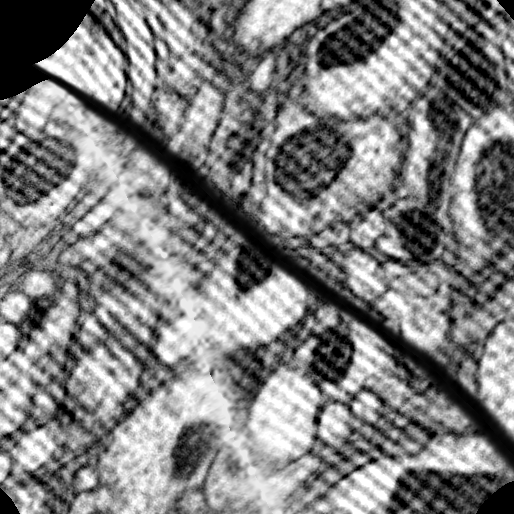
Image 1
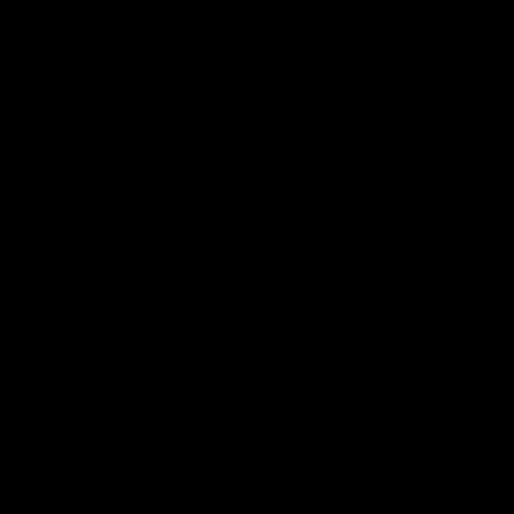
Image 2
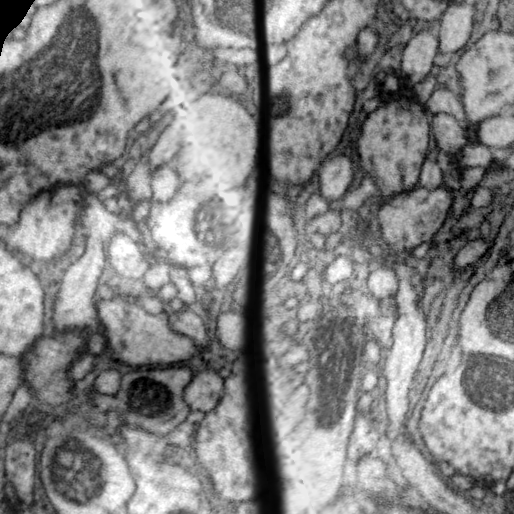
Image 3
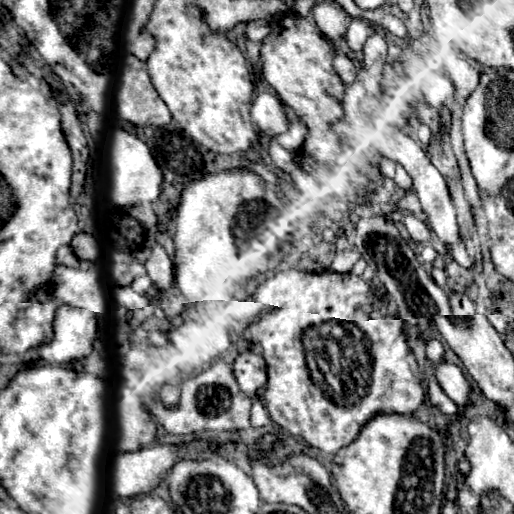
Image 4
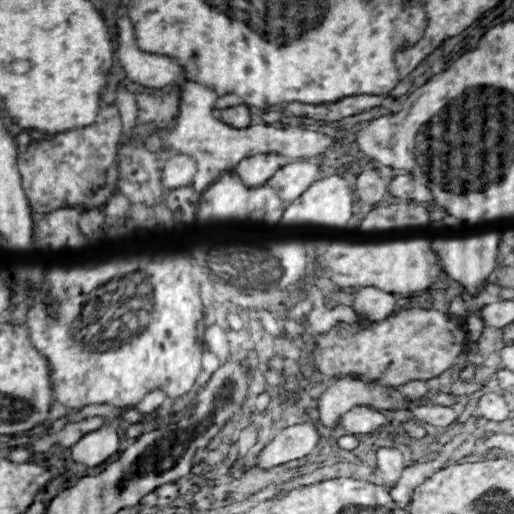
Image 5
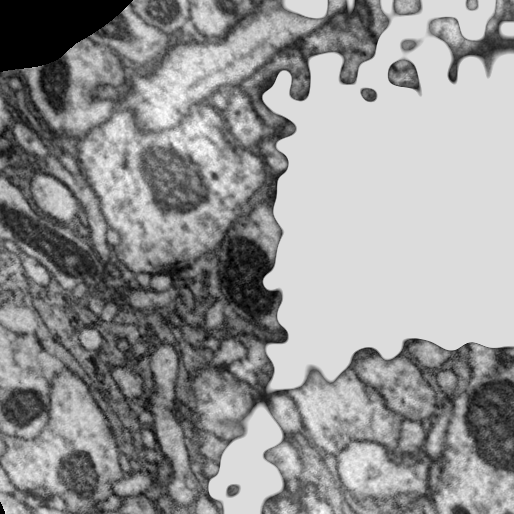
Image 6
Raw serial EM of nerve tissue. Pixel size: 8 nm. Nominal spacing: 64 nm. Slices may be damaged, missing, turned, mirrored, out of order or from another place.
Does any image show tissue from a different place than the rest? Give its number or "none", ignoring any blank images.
none

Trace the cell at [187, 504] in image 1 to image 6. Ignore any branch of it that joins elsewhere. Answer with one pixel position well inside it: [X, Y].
[412, 439]

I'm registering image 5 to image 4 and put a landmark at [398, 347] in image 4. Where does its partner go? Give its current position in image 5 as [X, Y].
[129, 382]

